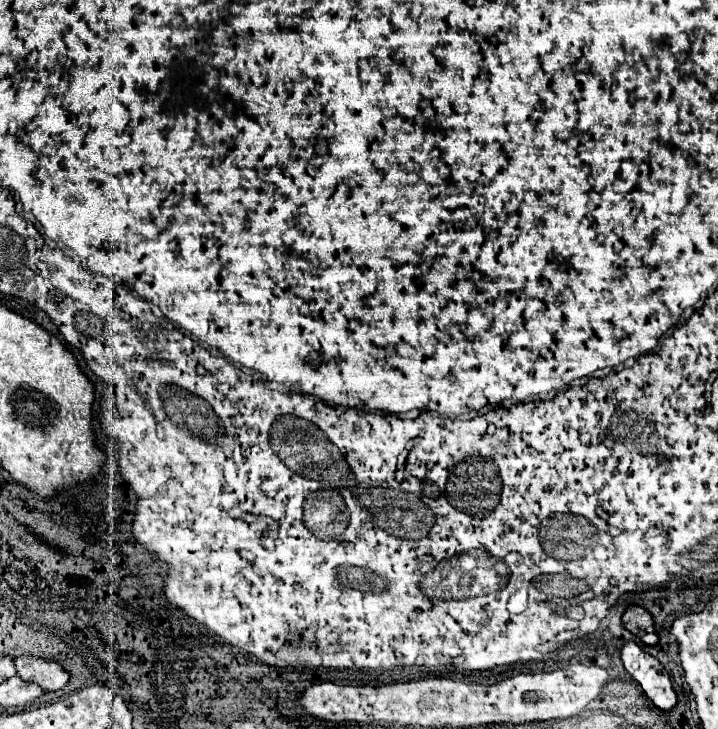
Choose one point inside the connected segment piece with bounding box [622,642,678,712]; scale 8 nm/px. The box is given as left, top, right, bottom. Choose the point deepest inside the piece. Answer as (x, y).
(645, 669)

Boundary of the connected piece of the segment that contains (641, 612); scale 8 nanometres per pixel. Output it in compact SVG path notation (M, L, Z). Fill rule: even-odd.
M630 606L624 616L622 616L622 622L624 626L636 636L640 638L644 644L650 644L650 642L658 642L658 636L654 632L654 618L648 610L640 608L640 606Z

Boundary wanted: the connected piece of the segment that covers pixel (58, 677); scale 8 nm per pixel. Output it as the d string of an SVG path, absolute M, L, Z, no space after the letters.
M18 656L16 670L22 678L44 686L44 690L48 692L64 688L70 680L70 674L60 664L36 656Z

